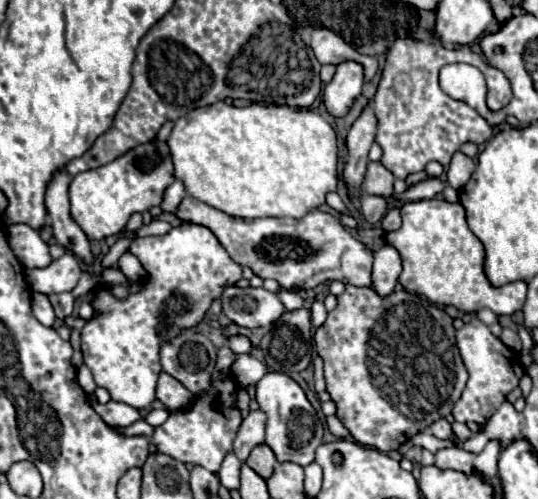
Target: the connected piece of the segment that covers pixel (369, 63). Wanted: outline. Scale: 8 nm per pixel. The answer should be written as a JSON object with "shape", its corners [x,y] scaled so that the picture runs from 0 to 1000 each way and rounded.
{"shape":[[[589,54],[582,62],[582,82],[578,82],[578,94],[582,94],[582,106],[589,114],[589,122],[600,130],[600,126],[619,126],[619,130],[630,130],[645,118],[656,118],[656,122],[667,122],[675,126],[678,134],[678,162],[686,162],[697,146],[701,146],[701,118],[697,114],[686,114],[686,110],[675,110],[667,102],[660,102],[649,86],[641,86],[626,66],[619,66],[615,58],[604,58],[604,54]]]}

